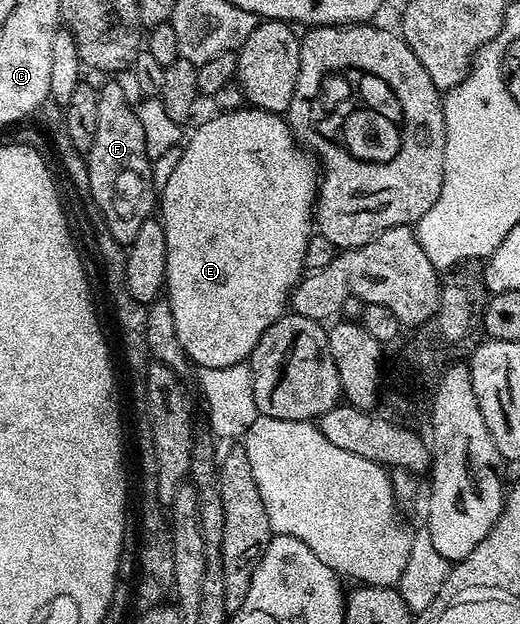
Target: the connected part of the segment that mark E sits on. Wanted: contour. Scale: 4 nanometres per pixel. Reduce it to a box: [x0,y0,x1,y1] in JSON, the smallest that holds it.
[161,108,320,368]

